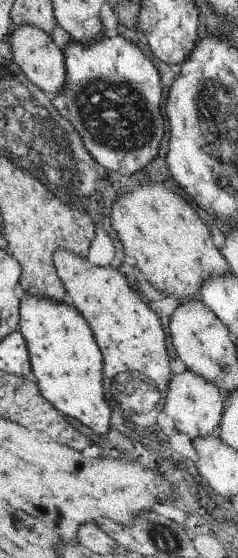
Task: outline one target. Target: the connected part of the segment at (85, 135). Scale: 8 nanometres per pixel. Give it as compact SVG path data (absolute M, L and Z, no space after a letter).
M106 34L93 42L81 44L72 39L63 47L66 79L61 90L50 98L56 111L78 132L85 150L95 163L114 174L129 176L156 157L158 143L164 133L164 117L160 115L160 77L152 61L142 53L138 44L129 39Z

